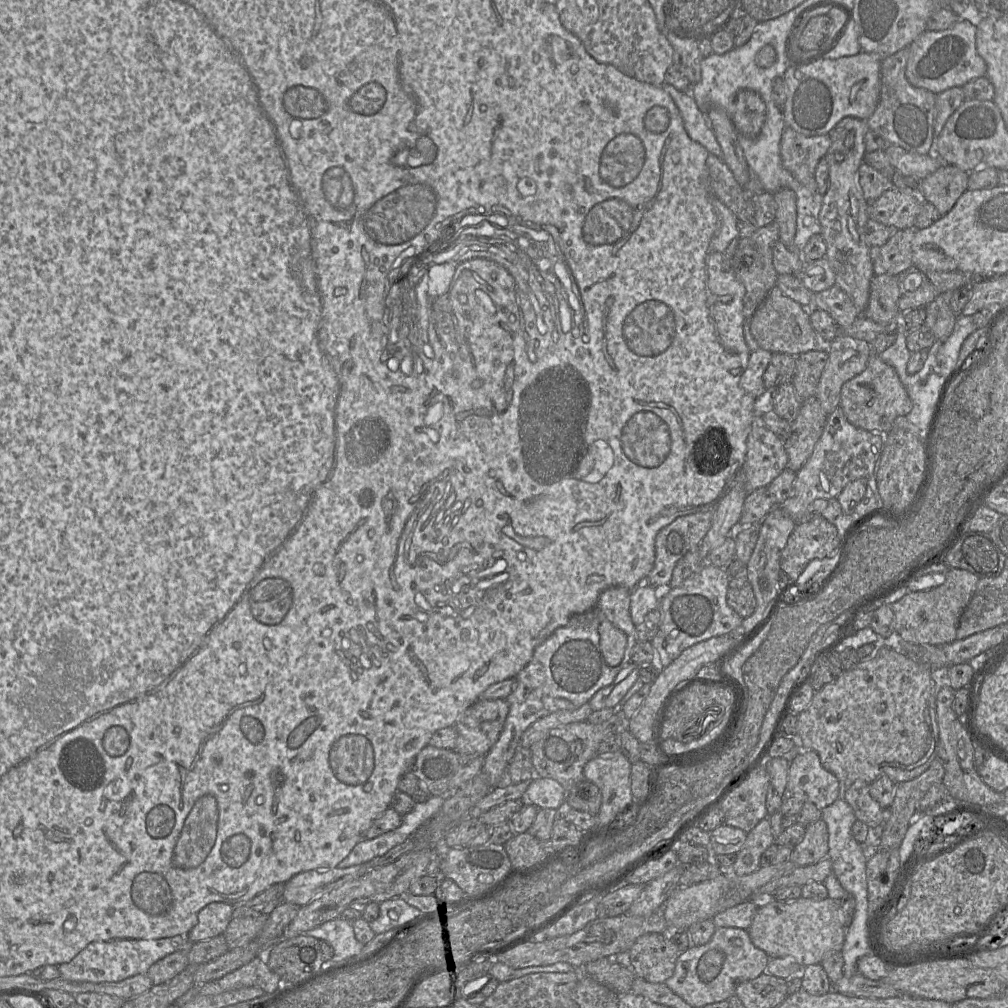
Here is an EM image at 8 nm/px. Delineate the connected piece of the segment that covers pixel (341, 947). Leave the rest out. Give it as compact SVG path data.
M341 917L327 921L302 934L328 942L334 951L332 961L338 962L333 964L354 959L352 957L360 954L364 947L355 938L351 923Z

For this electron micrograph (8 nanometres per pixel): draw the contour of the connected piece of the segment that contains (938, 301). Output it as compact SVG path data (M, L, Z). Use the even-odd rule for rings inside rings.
M953 291L938 293L926 307L924 326L928 327L937 340L946 339L953 331L957 316L950 307Z

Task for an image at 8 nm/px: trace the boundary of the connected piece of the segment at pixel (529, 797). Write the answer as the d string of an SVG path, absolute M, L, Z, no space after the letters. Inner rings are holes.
M535 776L529 782L524 799L537 808L558 810L566 800L566 792L557 781Z

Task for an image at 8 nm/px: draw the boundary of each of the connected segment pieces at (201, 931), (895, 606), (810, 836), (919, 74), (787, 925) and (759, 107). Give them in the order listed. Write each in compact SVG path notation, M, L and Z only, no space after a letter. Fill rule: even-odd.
M223 902L209 903L198 913L198 923L186 939L195 943L222 935L233 919L233 910L233 906Z
M950 568L942 585L928 591L904 595L891 605L895 618L895 637L913 644L944 645L954 642L960 617L970 602L978 581L978 576L967 570Z
M822 819L807 825L803 840L793 848L791 860L799 867L820 862L828 857L828 840L827 825Z
M967 20L956 22L943 31L924 31L909 46L906 78L915 87L934 94L953 87L963 87L969 81L986 76L987 66L976 49L977 27Z
M773 894L764 898L760 902L756 897L750 900L756 902L758 910L753 921L748 928L748 933L752 943L770 958L784 958L791 956L803 967L820 964L827 954L834 954L842 951L846 929L844 927L844 916L841 901L831 899L813 900L800 897L794 901L777 901Z
M743 89L737 93L735 111L730 119L738 134L755 138L760 133L766 117L766 104L757 92Z

